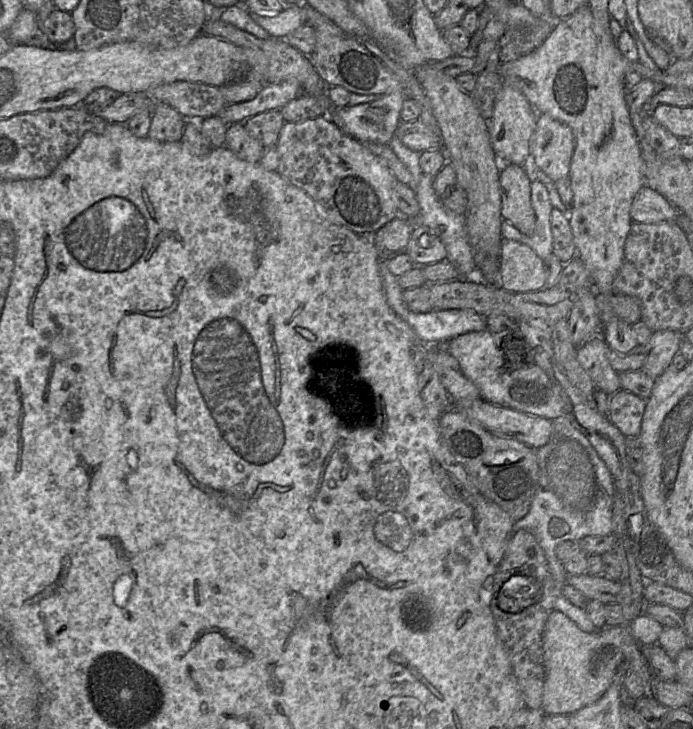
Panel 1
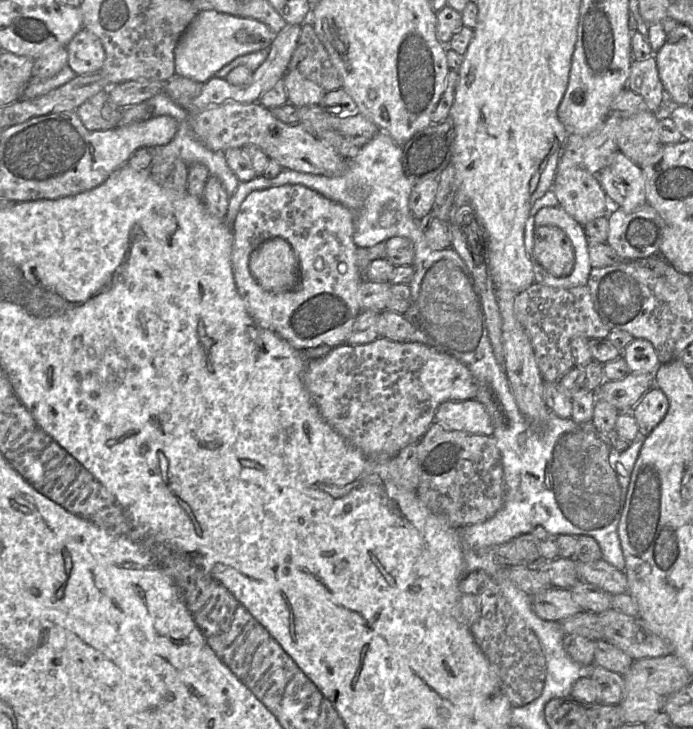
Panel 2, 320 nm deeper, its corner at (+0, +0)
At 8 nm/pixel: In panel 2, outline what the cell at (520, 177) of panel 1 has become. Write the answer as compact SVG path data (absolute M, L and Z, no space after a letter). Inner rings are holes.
M554 226L535 227L533 258L554 277L571 274L575 263L574 249L566 234Z

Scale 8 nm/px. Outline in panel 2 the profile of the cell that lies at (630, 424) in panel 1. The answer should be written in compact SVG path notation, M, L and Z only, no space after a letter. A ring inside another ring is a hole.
M653 386L647 391L633 408L640 433L648 436L663 420L668 408L669 400L661 389Z

